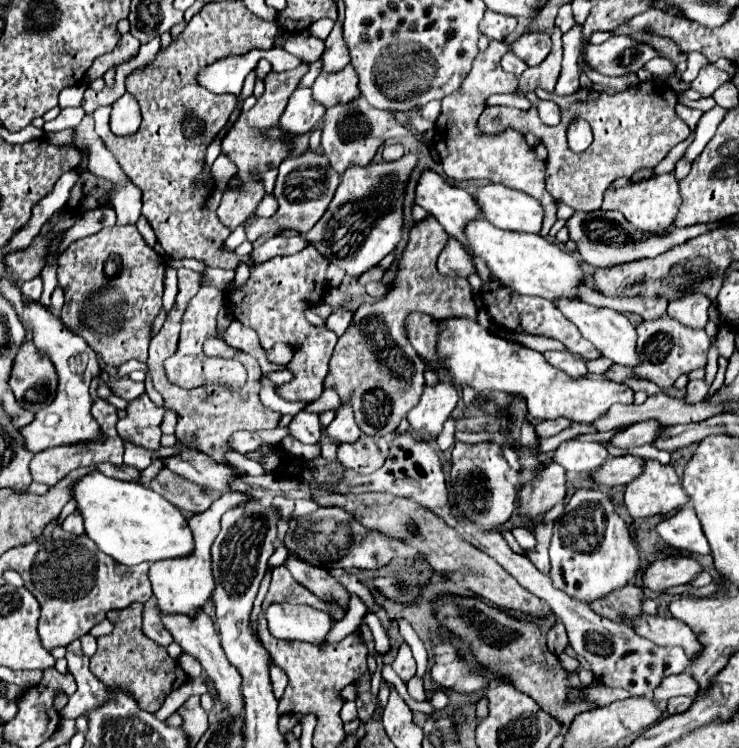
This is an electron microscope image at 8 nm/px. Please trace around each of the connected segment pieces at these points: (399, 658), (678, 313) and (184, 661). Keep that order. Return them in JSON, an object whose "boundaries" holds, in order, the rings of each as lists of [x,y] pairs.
{"boundaries":[[[[402,644],[398,648],[398,654],[396,654],[392,668],[400,676],[402,682],[408,682],[414,676],[414,658],[412,658],[412,650],[408,644]]],[[[692,294],[684,296],[682,300],[670,302],[668,306],[668,316],[672,316],[676,322],[688,326],[688,328],[704,328],[708,322],[708,306],[710,300],[704,294]]],[[[182,654],[178,662],[180,662],[182,670],[184,670],[184,672],[186,672],[190,678],[198,678],[198,676],[202,674],[202,668],[200,668],[198,660],[194,660],[190,654]]]]}

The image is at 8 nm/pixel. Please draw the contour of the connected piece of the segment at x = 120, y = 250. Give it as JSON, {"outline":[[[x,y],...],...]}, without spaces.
{"outline":[[[110,226],[102,228],[94,236],[72,242],[58,258],[58,286],[66,296],[62,308],[64,326],[80,334],[88,342],[88,346],[104,360],[106,366],[120,368],[128,360],[146,362],[152,326],[162,308],[164,270],[164,258],[144,242],[136,226]]]}

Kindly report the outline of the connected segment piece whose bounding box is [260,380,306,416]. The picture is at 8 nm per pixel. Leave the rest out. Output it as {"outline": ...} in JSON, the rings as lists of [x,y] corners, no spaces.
{"outline":[[[264,380],[262,388],[260,388],[260,402],[266,406],[266,408],[272,408],[280,414],[290,414],[290,416],[296,416],[306,404],[302,402],[286,402],[284,398],[280,398],[276,392],[274,392],[274,384]]]}

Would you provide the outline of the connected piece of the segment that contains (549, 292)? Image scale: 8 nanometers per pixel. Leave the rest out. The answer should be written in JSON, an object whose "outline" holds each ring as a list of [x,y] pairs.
{"outline":[[[484,218],[470,220],[464,226],[464,234],[472,256],[484,260],[492,276],[502,280],[502,284],[512,288],[514,292],[526,296],[542,296],[546,300],[578,296],[576,286],[580,284],[584,272],[580,270],[578,260],[572,254],[564,252],[554,242],[548,242],[538,234],[532,236],[526,232],[508,232],[496,228],[494,224],[488,224],[488,220]]]}

